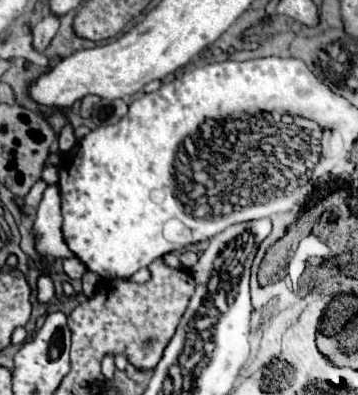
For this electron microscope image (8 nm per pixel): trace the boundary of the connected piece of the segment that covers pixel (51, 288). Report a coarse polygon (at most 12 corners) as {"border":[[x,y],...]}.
{"border":[[47,271],[37,279],[37,301],[55,299],[55,285]]}

